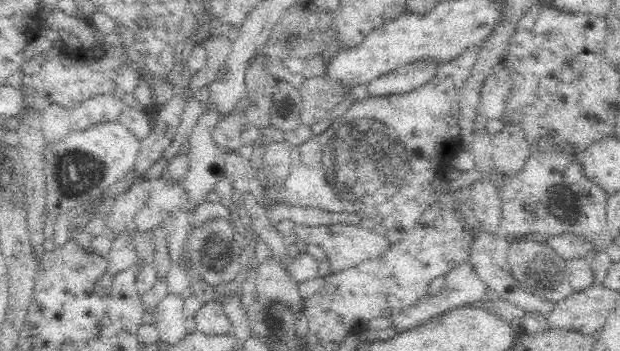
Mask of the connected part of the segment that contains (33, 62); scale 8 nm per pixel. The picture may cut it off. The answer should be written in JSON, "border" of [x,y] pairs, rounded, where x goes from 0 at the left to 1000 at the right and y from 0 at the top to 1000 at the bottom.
{"border":[[[182,117],[177,137],[163,131],[147,137],[147,197],[134,197],[144,191],[144,168],[131,162],[127,179],[108,179],[102,151],[134,151],[131,134],[126,140],[113,131],[97,137],[79,137],[68,145],[65,157],[50,165],[47,174],[34,185],[34,202],[39,208],[39,228],[34,259],[39,276],[39,302],[35,305],[34,330],[44,319],[44,305],[60,305],[60,311],[73,311],[79,296],[89,291],[102,305],[121,299],[127,288],[156,276],[163,265],[179,265],[190,259],[187,222],[192,211],[189,188],[206,179],[208,165],[192,120]]]}

